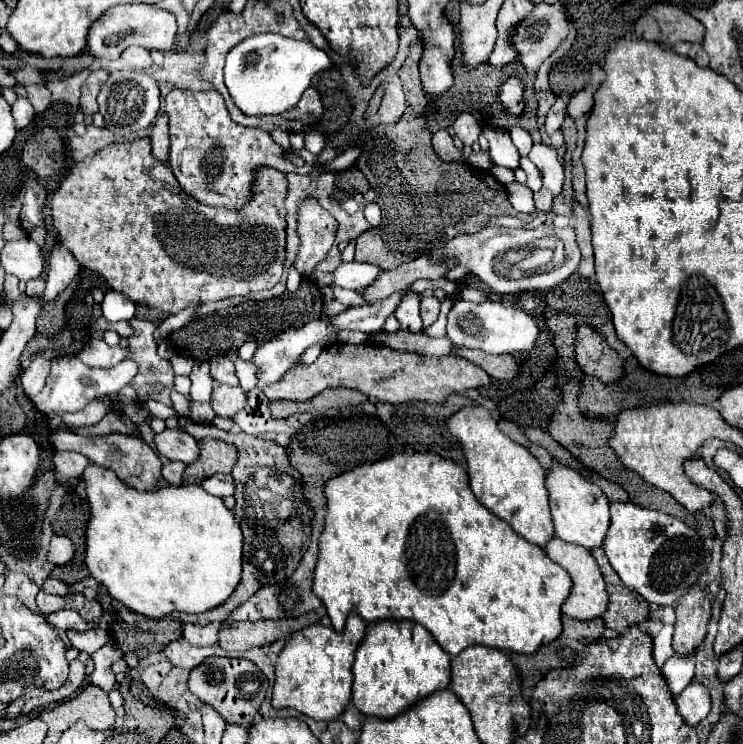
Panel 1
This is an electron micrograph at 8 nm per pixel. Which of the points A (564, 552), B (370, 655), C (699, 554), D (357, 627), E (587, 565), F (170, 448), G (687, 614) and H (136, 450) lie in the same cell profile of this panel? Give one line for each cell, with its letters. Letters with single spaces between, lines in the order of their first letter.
A E
B
C
D
F
G
H

